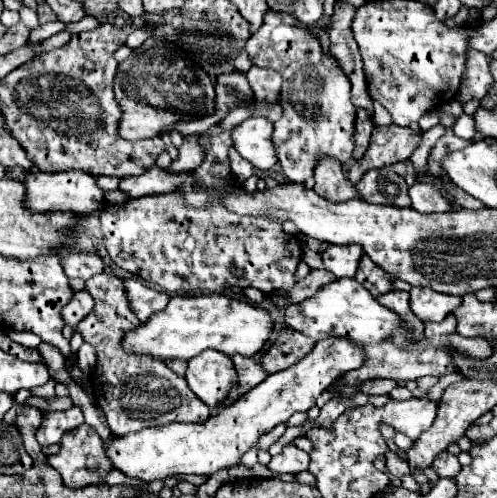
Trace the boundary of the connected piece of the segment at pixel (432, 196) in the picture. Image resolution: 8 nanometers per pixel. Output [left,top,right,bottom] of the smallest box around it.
[408,182,452,214]

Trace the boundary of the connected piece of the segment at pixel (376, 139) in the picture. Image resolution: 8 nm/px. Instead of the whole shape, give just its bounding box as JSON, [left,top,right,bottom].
[348,124,422,182]

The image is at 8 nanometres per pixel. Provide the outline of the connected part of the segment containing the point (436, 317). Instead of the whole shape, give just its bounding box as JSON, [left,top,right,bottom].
[410,288,460,322]

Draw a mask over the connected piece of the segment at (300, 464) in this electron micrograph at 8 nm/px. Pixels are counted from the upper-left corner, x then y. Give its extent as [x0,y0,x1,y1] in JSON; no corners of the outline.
[268,444,310,476]

